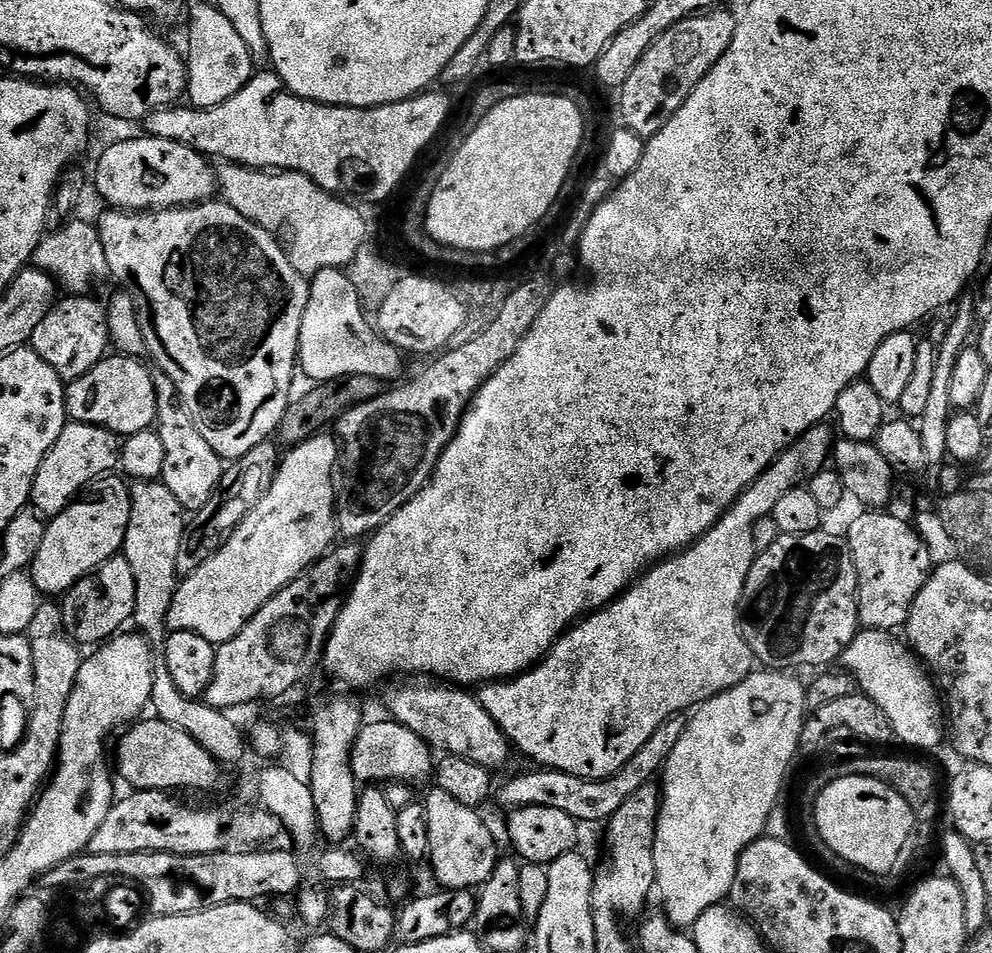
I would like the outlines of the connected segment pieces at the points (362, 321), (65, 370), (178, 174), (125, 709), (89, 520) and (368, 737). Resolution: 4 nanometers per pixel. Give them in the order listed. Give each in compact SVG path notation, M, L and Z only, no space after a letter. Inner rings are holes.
M326 266L311 277L306 314L302 314L299 371L305 372L312 382L327 382L358 374L385 382L399 381L404 372L405 353L381 336L370 320L368 325L364 316L368 317L359 292L344 270Z
M68 294L57 299L52 309L38 322L30 341L30 347L65 382L77 380L89 372L99 360L104 359L110 348L105 305L90 297L88 294Z
M145 134L110 146L96 161L96 188L108 206L116 210L187 206L211 200L218 192L213 161L177 140L163 140Z
M136 630L128 631L121 631L103 641L93 651L97 652L89 660L87 657L81 663L74 688L66 702L66 712L63 714L57 747L56 769L51 775L50 783L45 785L39 798L35 801L24 827L18 834L18 842L21 847L86 848L90 838L93 837L93 830L96 825L94 808L104 810L109 807L108 792L113 790L114 782L109 761L108 764L106 762L103 739L114 728L121 727L120 729L123 729L125 726L131 725L141 715L139 712L143 708L147 709L152 703L153 649L148 643L147 636Z
M127 491L108 492L97 500L83 500L69 504L47 521L42 544L30 565L31 578L41 594L67 592L77 580L95 573L110 556L117 555L124 547L132 509L131 495Z
M385 718L386 720L376 720L365 723L361 727L358 738L354 742L352 750L352 772L355 774L357 781L360 782L391 782L404 781L411 786L418 785L419 780L424 780L433 775L434 772L434 752L422 737L407 729L406 726L399 724L393 718Z

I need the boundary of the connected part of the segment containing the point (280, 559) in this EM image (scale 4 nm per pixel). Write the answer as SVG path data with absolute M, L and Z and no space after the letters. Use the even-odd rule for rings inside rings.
M313 434L283 453L266 491L247 516L215 552L179 581L168 611L169 629L193 632L213 646L230 642L266 601L333 547L332 539L338 536L334 477L342 452L335 435L324 435L328 434Z

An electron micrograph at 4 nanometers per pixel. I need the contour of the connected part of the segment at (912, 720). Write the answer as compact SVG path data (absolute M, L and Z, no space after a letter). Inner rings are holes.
M873 628L857 631L855 638L850 642L850 646L846 646L846 650L844 651L842 657L843 671L847 672L849 676L854 677L854 679L856 679L857 689L859 689L863 695L869 696L878 706L878 710L882 710L882 714L886 714L886 718L890 718L892 734L897 741L900 739L902 743L909 744L912 748L936 748L940 744L940 739L942 739L943 736L945 739L946 736L946 716L942 711L942 700L938 695L937 685L934 683L933 677L926 671L925 665L914 655L913 649L909 647L903 639L900 639L901 641L895 640L894 637L895 635L893 635L892 632L879 632Z

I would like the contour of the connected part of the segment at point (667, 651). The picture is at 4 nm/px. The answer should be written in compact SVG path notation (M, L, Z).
M827 423L815 424L810 430L806 430L806 434L802 434L785 452L778 454L774 463L736 499L736 503L721 516L705 536L701 536L687 548L651 565L612 603L605 605L604 608L597 608L595 612L585 615L583 619L573 624L556 641L556 645L548 651L548 655L543 660L507 682L489 682L479 689L478 699L481 706L488 711L490 718L494 718L494 722L498 722L498 726L504 732L504 737L508 739L509 745L515 751L517 748L518 751L525 752L530 759L537 760L535 762L537 765L546 768L557 768L566 774L580 776L584 780L604 780L607 776L612 776L618 770L622 770L622 766L626 766L626 762L630 762L630 758L634 758L634 754L638 754L638 750L642 750L642 745L650 739L650 734L654 734L654 730L658 730L658 726L662 726L662 722L666 722L671 716L679 716L695 709L711 696L717 696L719 692L733 688L738 682L742 682L748 677L748 673L754 668L754 657L746 638L740 633L741 613L736 612L736 607L739 606L740 599L745 599L746 578L750 574L750 566L758 555L758 549L754 546L754 526L752 524L759 516L772 515L774 506L778 506L778 498L782 498L782 494L786 494L791 488L801 487L811 476L824 471L834 447L834 432L832 436L828 427Z

